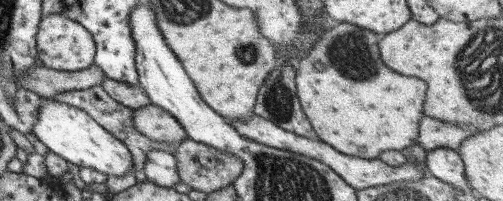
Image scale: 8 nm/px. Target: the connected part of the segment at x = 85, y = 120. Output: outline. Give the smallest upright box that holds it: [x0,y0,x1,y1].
[30,98,133,177]

